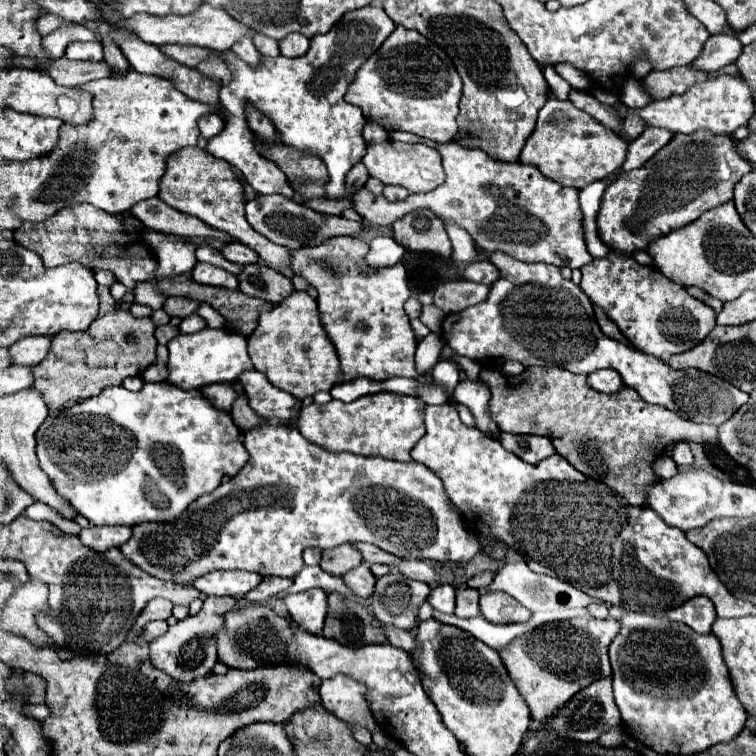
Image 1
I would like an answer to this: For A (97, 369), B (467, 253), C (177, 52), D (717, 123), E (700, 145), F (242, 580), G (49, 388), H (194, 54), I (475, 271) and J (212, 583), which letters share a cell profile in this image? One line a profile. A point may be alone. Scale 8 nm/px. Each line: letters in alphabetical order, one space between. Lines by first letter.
A G
B
C H
D
E
F J
I

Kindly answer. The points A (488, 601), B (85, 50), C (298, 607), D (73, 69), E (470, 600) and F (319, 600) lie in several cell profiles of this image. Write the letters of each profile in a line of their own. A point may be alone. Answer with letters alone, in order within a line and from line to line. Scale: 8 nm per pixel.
A
B
C F
D
E

